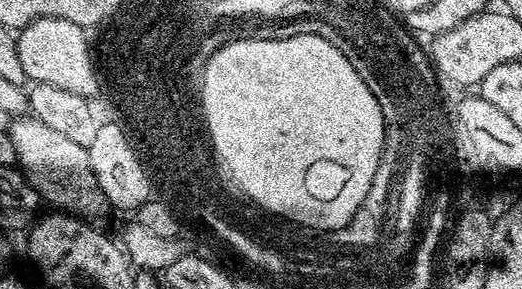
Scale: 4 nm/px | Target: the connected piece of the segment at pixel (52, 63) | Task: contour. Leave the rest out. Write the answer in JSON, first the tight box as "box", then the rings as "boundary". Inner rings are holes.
{"box":[16,19,98,97],"boundary":[[[33,19],[16,35],[16,44],[22,69],[32,83],[54,85],[58,89],[66,89],[66,93],[85,97],[92,97],[95,93],[98,74],[89,36],[85,28],[74,25],[74,21]]]}

